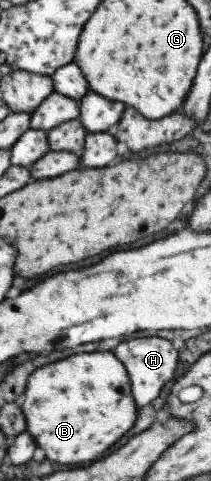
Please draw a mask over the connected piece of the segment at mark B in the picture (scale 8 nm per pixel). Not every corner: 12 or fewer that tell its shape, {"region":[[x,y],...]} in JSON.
{"region":[[111,352],[33,370],[25,431],[49,462],[101,456],[135,422]]}

